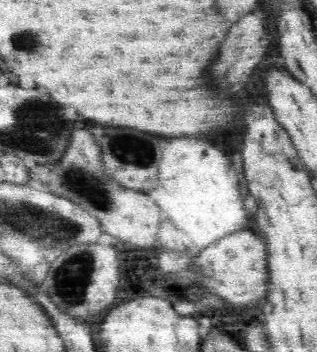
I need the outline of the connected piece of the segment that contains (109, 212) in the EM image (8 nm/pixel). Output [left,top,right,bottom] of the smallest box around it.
[33,130,163,247]

